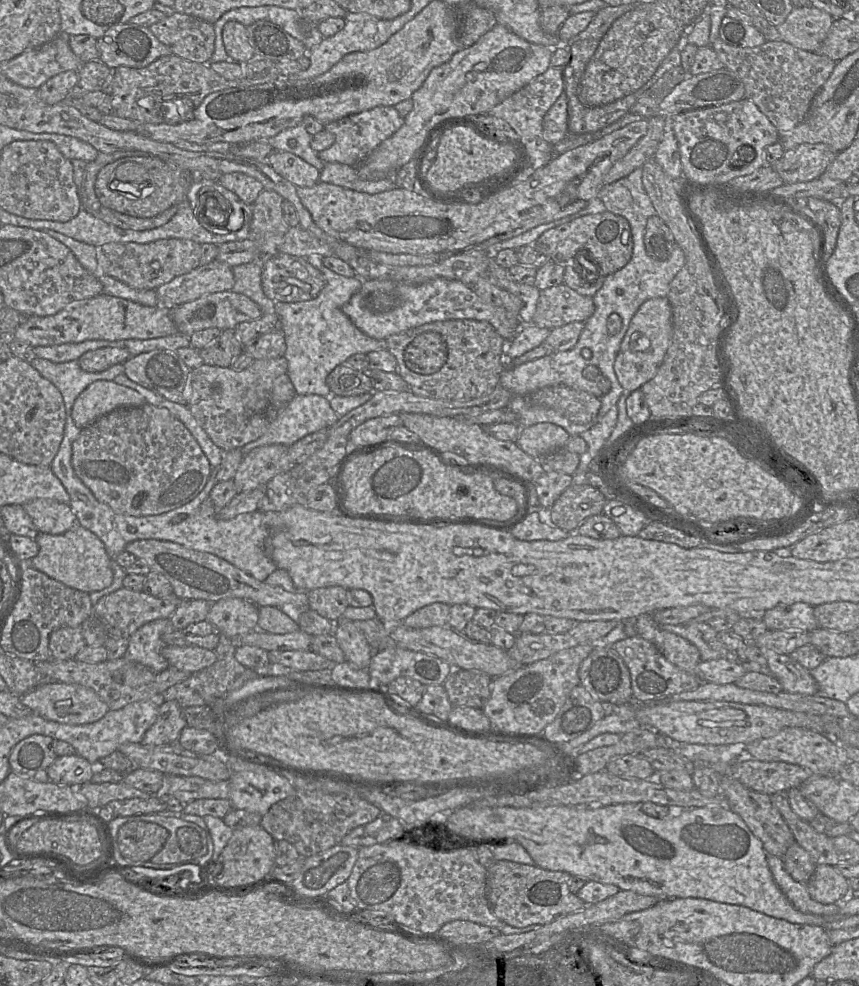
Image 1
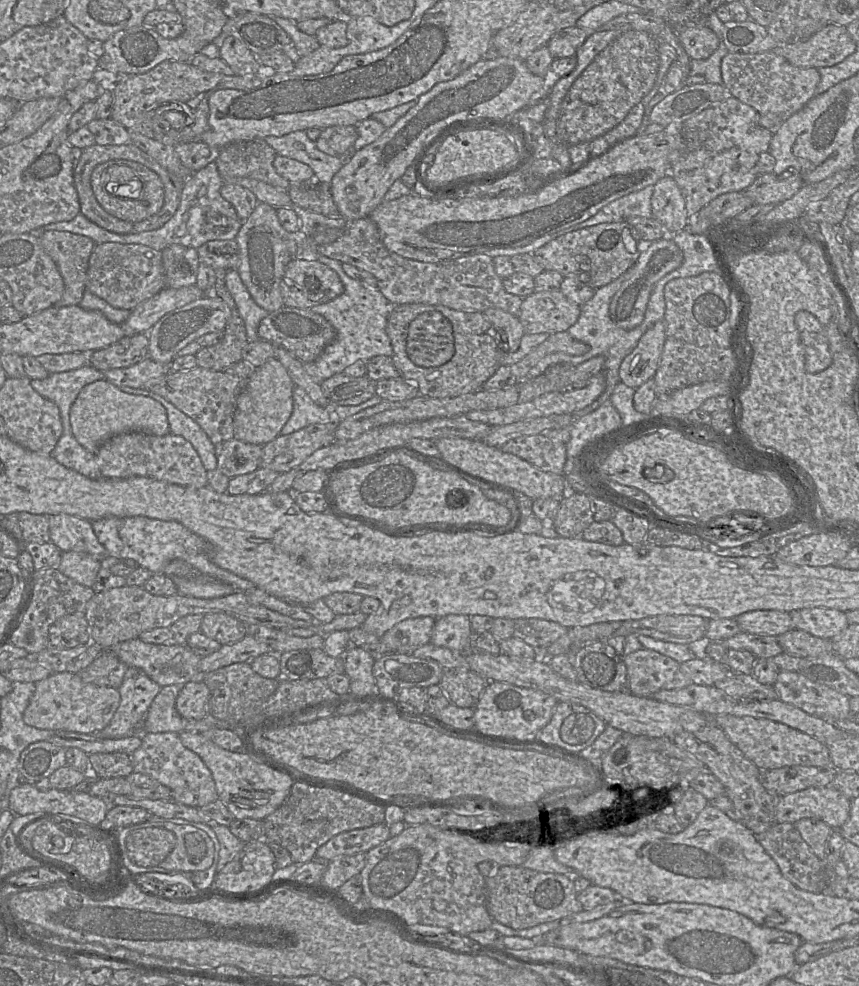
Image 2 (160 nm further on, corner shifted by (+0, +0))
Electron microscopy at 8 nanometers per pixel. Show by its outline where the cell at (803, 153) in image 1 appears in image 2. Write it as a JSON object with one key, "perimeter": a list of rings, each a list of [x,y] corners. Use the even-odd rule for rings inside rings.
{"perimeter":[[[793,167],[781,175],[758,175],[744,191],[753,204],[780,204],[794,196],[804,185],[802,177]]]}

